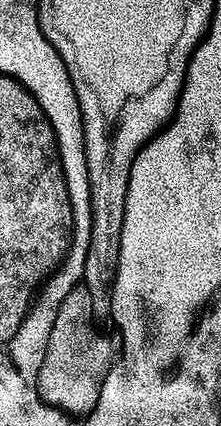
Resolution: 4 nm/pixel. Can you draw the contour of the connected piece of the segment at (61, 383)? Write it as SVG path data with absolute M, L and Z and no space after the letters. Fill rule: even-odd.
M66 305L60 306L58 319L52 321L48 337L44 337L44 351L40 365L36 367L33 386L48 405L58 409L84 409L90 403L100 407L104 401L104 385L112 377L112 343L124 333L120 323L100 341L92 341L92 333L86 333L84 325L76 325L76 319L66 319Z

